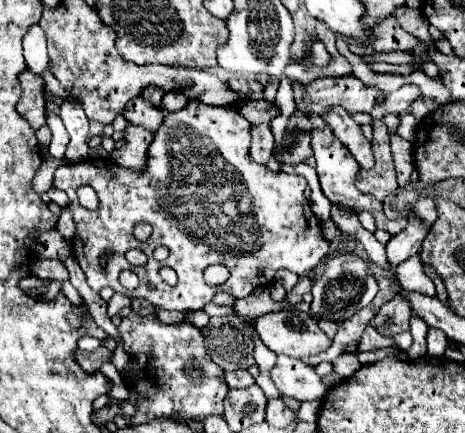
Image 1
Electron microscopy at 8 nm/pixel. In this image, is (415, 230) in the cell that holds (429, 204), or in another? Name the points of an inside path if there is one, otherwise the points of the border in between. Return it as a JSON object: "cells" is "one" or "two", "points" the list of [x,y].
{"cells":"two","points":[[410,209],[422,221],[424,221],[426,225],[431,226]]}

